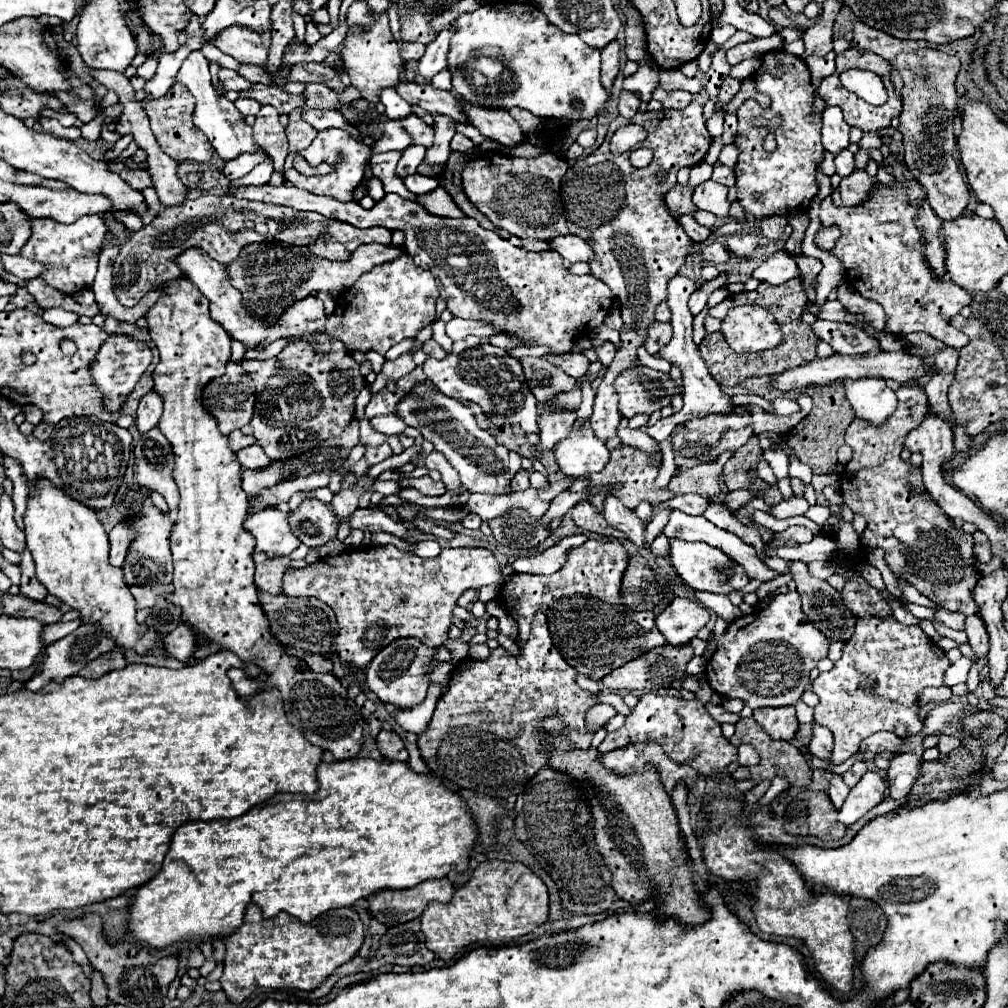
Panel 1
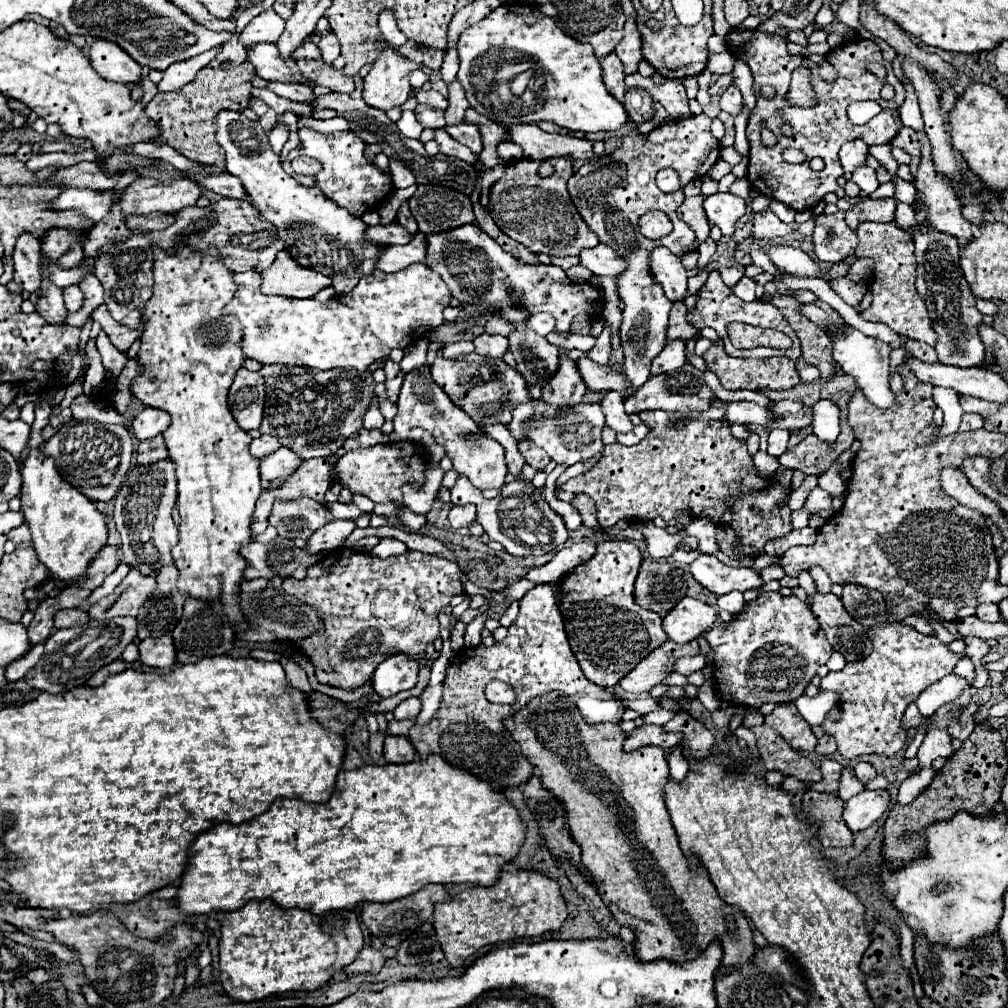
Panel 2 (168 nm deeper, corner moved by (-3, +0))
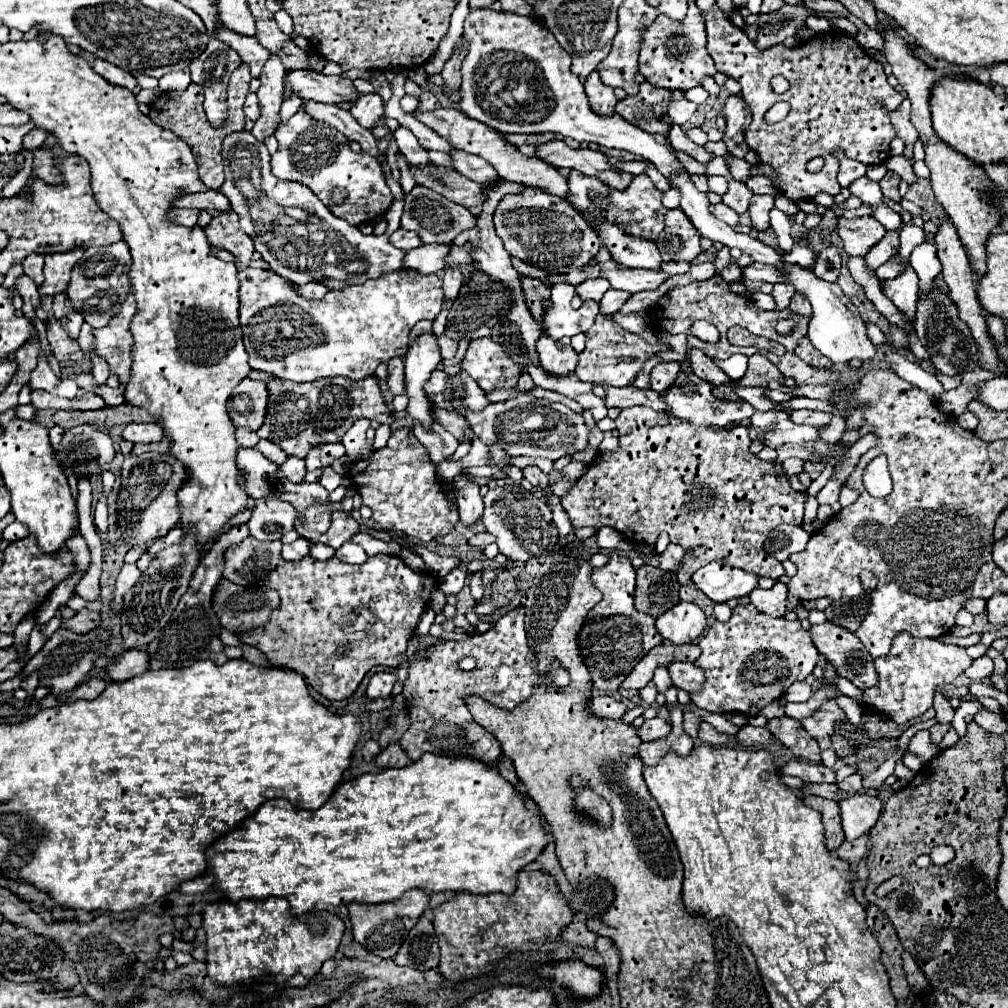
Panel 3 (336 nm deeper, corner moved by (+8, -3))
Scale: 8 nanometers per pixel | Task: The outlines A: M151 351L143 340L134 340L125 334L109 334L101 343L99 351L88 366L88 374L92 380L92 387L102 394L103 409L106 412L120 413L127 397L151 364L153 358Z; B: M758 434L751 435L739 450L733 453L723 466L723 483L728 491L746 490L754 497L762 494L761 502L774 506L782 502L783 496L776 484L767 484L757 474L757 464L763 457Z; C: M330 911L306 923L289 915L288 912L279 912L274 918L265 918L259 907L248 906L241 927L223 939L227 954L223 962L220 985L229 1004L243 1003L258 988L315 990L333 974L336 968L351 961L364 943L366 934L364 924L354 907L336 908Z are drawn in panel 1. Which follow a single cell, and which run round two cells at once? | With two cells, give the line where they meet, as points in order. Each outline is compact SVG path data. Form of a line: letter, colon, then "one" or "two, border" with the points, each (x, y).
A: one
B: one
C: one

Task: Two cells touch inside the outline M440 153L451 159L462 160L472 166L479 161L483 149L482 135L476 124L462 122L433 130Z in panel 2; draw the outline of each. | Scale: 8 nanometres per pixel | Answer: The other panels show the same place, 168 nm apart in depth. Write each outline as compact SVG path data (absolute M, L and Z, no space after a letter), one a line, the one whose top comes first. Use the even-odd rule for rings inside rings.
M462 120L462 122L445 126L443 130L448 132L454 140L460 142L463 146L468 146L474 154L480 155L483 149L482 135L480 128L476 124L471 124Z
M443 128L433 130L433 135L435 135L434 141L439 145L441 154L449 156L451 159L462 160L472 166L479 161L479 155L474 154L472 150L468 149L468 146L463 146L454 140Z

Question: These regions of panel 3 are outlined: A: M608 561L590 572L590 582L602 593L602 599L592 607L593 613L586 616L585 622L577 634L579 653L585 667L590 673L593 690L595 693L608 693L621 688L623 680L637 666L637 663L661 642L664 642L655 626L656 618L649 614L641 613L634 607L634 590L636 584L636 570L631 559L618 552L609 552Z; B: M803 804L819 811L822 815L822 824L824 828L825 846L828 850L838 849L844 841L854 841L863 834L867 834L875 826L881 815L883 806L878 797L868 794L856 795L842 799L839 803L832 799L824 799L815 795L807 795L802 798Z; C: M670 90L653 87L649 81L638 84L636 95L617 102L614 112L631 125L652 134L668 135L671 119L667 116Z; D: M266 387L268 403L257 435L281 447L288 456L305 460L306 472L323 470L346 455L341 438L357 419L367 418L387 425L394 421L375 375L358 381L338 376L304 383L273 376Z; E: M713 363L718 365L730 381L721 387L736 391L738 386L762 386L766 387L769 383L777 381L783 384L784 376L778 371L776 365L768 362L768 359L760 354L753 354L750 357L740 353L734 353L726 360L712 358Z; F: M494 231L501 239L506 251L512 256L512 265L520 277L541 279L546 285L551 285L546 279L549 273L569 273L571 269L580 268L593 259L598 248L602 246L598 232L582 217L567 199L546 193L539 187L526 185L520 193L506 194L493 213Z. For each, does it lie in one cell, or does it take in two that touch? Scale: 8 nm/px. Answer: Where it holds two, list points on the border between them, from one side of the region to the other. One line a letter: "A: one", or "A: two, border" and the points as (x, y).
A: one
B: two, border (838, 803), (840, 823), (845, 840)
C: one
D: two, border (339, 442), (317, 444), (304, 459)
E: two, border (749, 357), (745, 372), (736, 380), (730, 381)
F: two, border (512, 258), (520, 258), (528, 264), (543, 269), (547, 273)

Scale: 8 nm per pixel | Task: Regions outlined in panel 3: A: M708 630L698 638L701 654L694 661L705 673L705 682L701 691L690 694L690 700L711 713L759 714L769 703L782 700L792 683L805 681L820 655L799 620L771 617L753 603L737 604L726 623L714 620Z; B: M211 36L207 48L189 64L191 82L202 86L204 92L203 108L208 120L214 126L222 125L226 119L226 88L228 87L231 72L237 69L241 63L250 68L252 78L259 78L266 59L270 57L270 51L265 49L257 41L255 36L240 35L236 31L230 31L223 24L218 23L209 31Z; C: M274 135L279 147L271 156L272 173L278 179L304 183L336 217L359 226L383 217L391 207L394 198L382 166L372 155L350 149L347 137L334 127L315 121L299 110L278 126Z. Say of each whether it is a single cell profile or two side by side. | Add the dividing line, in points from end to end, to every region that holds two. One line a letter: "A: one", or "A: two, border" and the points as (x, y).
A: one
B: two, border (211, 37), (215, 37), (232, 48), (242, 62)
C: one

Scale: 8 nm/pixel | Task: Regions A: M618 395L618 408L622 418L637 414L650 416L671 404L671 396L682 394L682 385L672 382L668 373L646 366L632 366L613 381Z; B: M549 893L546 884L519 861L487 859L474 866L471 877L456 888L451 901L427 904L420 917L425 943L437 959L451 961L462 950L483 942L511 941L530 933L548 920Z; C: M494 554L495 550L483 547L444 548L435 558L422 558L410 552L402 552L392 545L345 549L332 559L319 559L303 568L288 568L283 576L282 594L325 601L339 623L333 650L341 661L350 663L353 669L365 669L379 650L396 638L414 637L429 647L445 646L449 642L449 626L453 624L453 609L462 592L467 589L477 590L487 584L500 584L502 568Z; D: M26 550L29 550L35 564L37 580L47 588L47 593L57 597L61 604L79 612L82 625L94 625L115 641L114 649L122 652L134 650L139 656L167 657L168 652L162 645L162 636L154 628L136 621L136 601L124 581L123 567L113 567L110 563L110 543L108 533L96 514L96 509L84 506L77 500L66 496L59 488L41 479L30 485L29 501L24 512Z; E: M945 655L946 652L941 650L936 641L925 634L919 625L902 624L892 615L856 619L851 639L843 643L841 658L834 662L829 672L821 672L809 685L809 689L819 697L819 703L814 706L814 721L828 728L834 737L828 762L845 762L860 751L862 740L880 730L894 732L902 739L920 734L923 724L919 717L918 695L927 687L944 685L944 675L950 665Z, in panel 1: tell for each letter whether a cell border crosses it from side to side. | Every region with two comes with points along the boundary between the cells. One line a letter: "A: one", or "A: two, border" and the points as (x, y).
A: one
B: one
C: one
D: one
E: one

